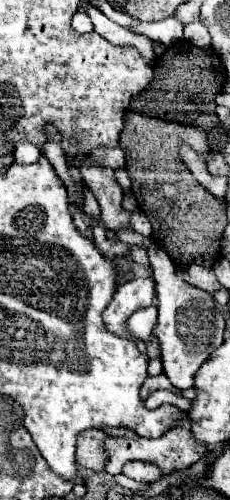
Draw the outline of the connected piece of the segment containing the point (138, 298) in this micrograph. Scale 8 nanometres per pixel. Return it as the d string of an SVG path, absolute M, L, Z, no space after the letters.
M135 277L125 281L117 291L109 307L105 309L105 323L109 331L121 337L129 337L125 321L139 309L155 303L155 281L151 277Z

